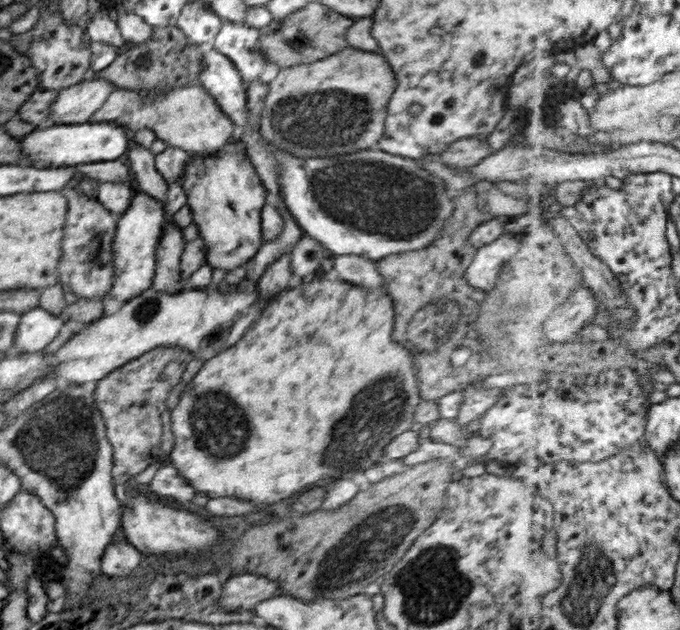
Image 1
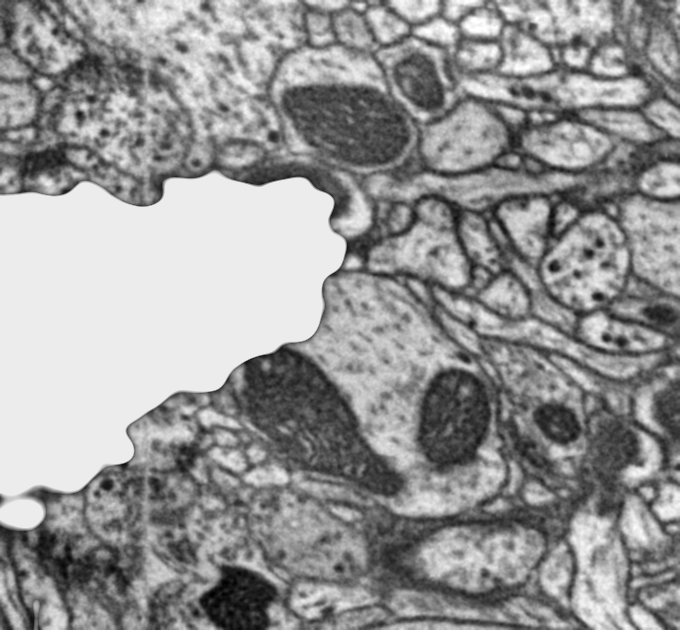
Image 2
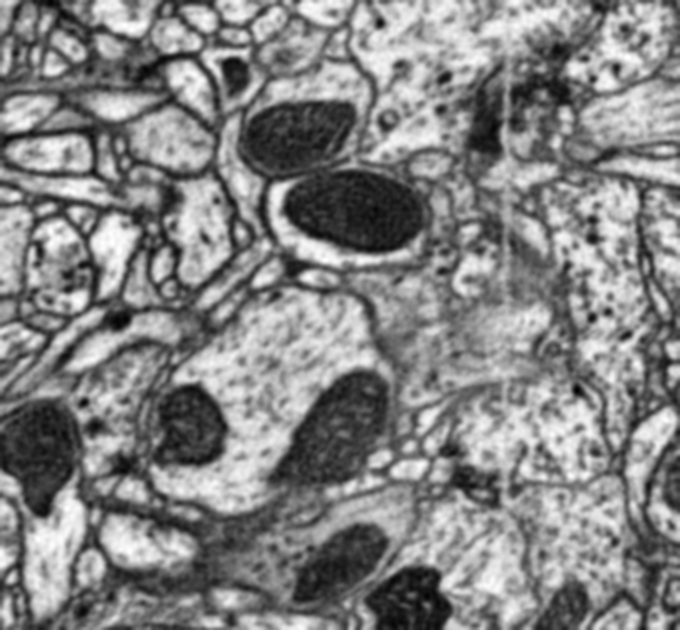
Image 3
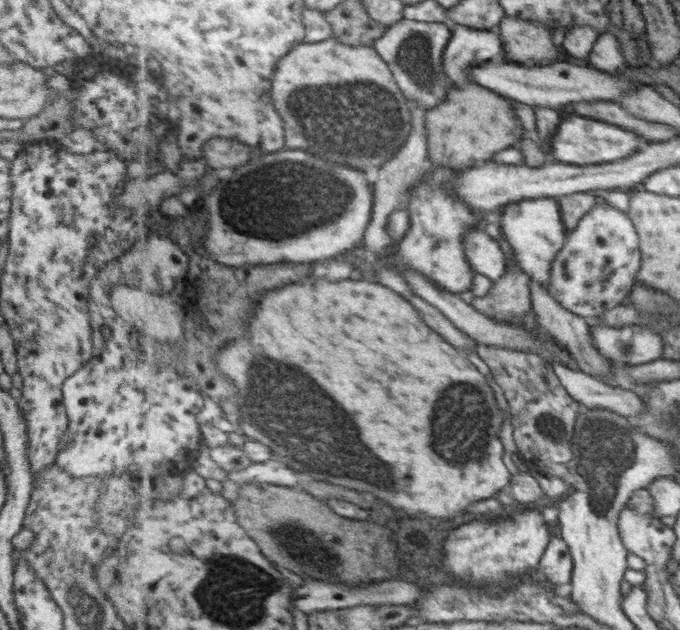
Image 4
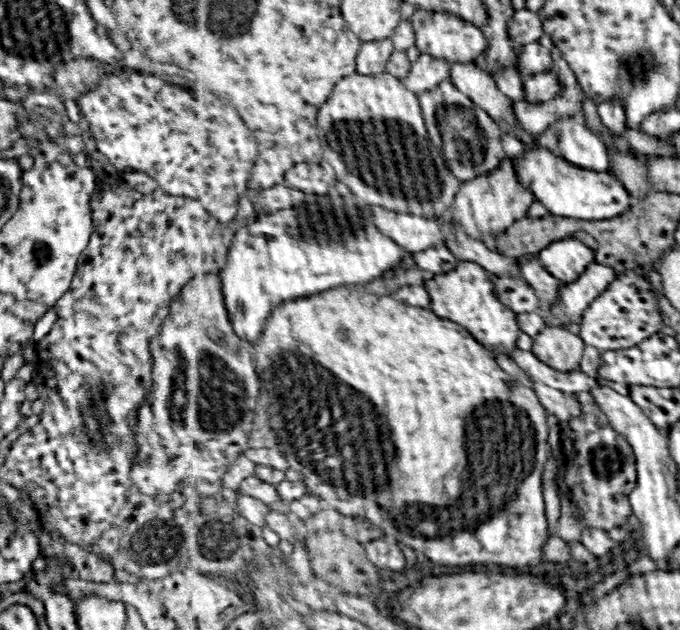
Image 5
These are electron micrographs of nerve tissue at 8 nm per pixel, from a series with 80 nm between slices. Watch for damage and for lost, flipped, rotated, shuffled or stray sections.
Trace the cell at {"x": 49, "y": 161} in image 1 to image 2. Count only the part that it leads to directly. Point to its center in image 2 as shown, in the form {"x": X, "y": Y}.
{"x": 572, "y": 146}

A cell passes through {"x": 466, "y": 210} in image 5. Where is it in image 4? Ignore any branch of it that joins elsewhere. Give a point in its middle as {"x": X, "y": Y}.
{"x": 472, "y": 124}

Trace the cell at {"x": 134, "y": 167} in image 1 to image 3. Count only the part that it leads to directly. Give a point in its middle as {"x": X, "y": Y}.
{"x": 104, "y": 166}

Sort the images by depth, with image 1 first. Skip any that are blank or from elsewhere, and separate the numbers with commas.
1, 3, 4, 2, 5

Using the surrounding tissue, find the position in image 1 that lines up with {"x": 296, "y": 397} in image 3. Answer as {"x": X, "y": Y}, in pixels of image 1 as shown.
{"x": 328, "y": 393}

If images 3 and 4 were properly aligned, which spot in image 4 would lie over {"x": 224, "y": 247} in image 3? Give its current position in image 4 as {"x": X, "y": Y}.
{"x": 421, "y": 243}

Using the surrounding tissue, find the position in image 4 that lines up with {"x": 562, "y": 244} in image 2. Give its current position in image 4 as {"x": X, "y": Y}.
{"x": 568, "y": 245}

